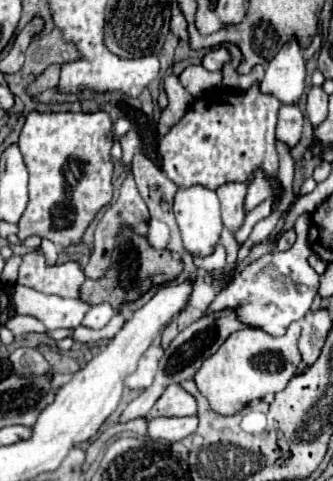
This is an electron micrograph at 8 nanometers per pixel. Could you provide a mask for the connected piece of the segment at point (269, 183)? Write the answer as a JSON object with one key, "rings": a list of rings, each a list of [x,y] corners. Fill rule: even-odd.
{"rings":[[[258,168],[252,174],[252,180],[248,182],[248,192],[246,192],[246,202],[244,202],[244,210],[252,212],[256,206],[260,206],[264,200],[274,198],[274,210],[280,204],[284,190],[280,190],[282,184],[276,176],[268,176],[262,168]]]}

